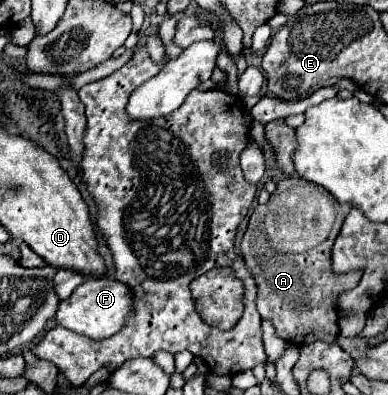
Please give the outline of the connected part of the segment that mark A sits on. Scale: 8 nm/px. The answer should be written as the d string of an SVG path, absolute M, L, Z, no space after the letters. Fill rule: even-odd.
M287 177L277 183L275 193L263 207L265 213L257 211L251 213L247 231L241 239L241 255L257 283L257 311L261 313L261 317L273 323L277 335L283 337L285 341L295 345L301 345L305 341L305 345L309 345L313 341L323 339L327 343L337 343L357 361L357 357L365 355L369 343L365 337L349 339L339 335L335 317L337 309L333 307L333 303L343 289L357 285L359 273L347 273L335 277L331 273L331 245L343 225L343 219L347 217L353 205L351 203L337 205L333 195L321 189L319 185L307 183L301 177ZM309 205L313 205L315 213L303 211L309 209ZM325 233L329 233L327 241ZM279 239L323 239L323 241L321 245L317 245L317 249L297 253L289 251L289 247Z

